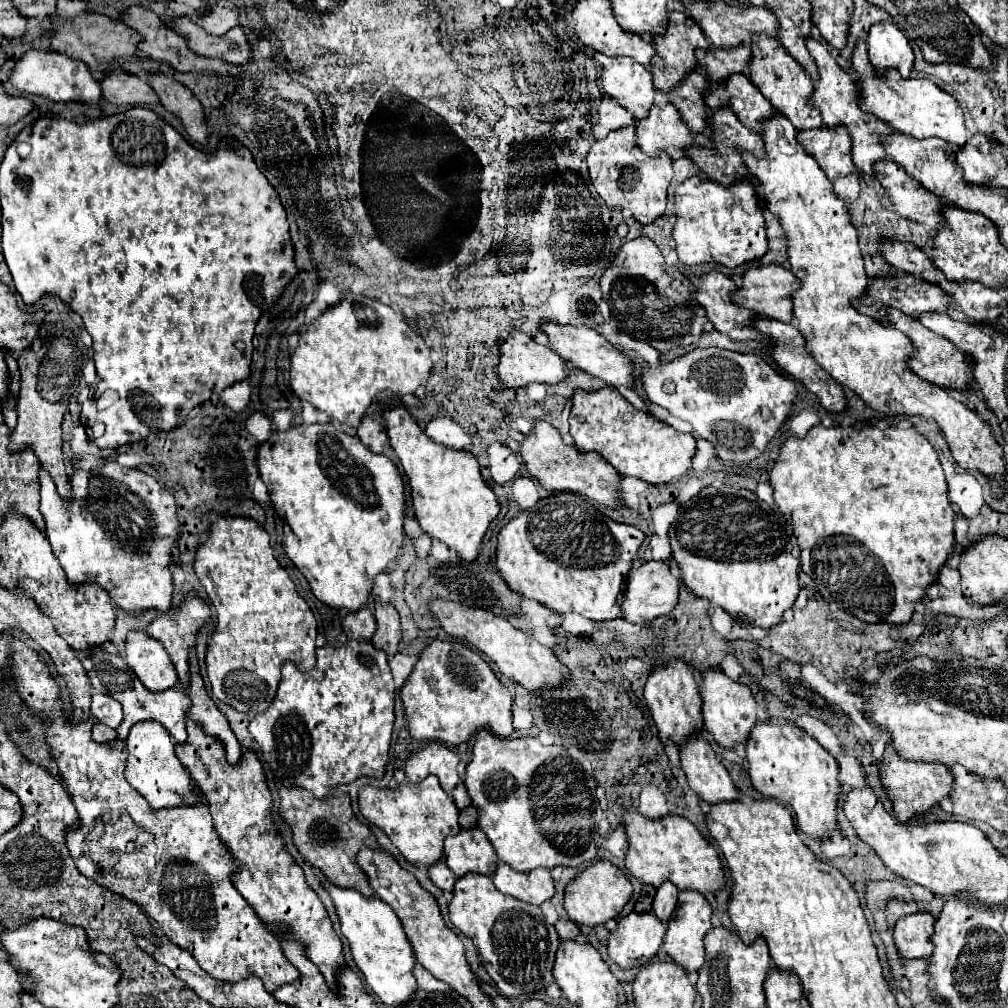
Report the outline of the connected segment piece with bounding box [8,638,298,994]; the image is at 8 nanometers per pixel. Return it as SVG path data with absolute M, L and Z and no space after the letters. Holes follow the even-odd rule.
M10 638L8 646L12 648L8 672L12 676L16 692L24 700L26 708L36 718L42 720L44 738L46 744L50 746L50 754L52 760L56 762L60 780L66 786L78 810L78 828L66 830L66 846L76 862L76 868L84 876L96 880L100 886L108 888L110 892L116 892L140 904L144 912L152 920L156 920L162 934L166 934L176 946L188 950L198 960L200 968L206 970L210 976L224 982L236 982L246 978L248 974L256 974L264 982L270 994L276 990L276 986L296 980L298 976L296 968L288 964L276 936L264 926L264 922L260 922L254 908L232 886L230 876L232 872L236 872L236 864L232 864L232 856L224 852L224 846L220 844L220 838L212 828L206 796L202 792L196 792L196 804L152 810L150 804L144 800L144 796L140 796L140 792L136 792L124 778L126 752L128 752L126 740L114 738L110 742L96 744L92 740L94 718L74 722L64 714L60 686L56 678L50 674L48 664L40 660L38 652L30 650L26 642L20 638ZM100 824L102 824L102 836L98 836L96 832L96 826Z

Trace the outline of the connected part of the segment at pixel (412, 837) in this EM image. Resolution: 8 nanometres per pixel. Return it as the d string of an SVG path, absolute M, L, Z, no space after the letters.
M428 776L426 780L412 784L402 782L396 788L372 788L362 786L358 794L362 816L382 828L394 846L402 852L402 856L412 864L430 866L442 858L442 842L448 834L458 832L458 808L454 800L440 788L436 776Z

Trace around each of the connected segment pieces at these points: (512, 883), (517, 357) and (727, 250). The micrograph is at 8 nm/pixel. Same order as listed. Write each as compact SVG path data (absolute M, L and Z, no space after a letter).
M500 862L492 880L500 892L510 894L526 904L540 906L542 902L550 900L554 894L554 880L548 868L536 868L532 872L518 872L510 868L508 864Z
M512 330L508 342L500 344L500 362L498 362L494 374L498 376L502 386L518 388L518 386L526 386L528 382L556 384L568 374L568 368L562 364L560 356L556 352L552 352L548 346L542 346L542 344L534 342L528 334Z
M740 180L728 188L714 182L682 182L676 188L676 226L674 242L678 258L688 264L722 264L728 268L740 266L750 260L764 256L768 248L766 226L764 226L764 206L756 194L756 186L750 180Z

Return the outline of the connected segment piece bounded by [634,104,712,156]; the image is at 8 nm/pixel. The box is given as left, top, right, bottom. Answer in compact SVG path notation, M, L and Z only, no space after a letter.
M654 104L646 118L634 120L634 128L638 148L648 156L656 156L664 152L668 146L674 146L678 150L684 150L692 144L712 146L712 142L704 134L694 134L686 124L682 124L672 104Z

